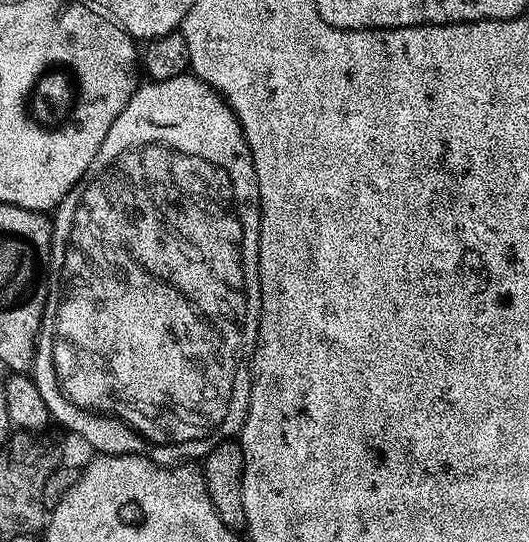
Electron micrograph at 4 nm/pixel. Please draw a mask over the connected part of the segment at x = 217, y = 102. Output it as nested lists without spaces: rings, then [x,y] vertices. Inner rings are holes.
[[[184,75],[146,84],[140,84],[136,88],[135,93],[125,107],[125,111],[121,111],[121,115],[117,115],[117,119],[113,119],[113,127],[109,127],[109,135],[105,135],[105,143],[101,143],[101,151],[97,151],[97,155],[87,172],[85,184],[82,186],[82,189],[84,189],[83,194],[79,197],[80,205],[76,207],[75,218],[71,221],[71,242],[68,243],[67,254],[63,257],[63,278],[59,281],[59,285],[63,290],[57,295],[57,301],[61,304],[62,310],[60,310],[58,321],[53,323],[53,330],[56,331],[57,337],[51,345],[51,361],[55,364],[55,377],[59,380],[60,387],[63,388],[63,397],[68,402],[76,405],[79,409],[90,410],[95,415],[114,415],[119,417],[120,420],[126,421],[142,440],[144,437],[145,440],[152,441],[155,445],[171,445],[173,443],[197,441],[215,431],[238,432],[242,430],[243,423],[247,419],[247,405],[239,405],[239,401],[235,401],[235,389],[241,388],[239,386],[239,368],[248,367],[249,358],[255,352],[255,340],[259,334],[261,299],[259,298],[259,287],[239,287],[243,277],[253,276],[253,261],[252,258],[251,261],[247,258],[250,254],[252,256],[253,243],[245,243],[245,227],[237,227],[237,223],[259,221],[259,217],[247,217],[247,213],[259,213],[259,180],[255,174],[255,169],[229,169],[229,167],[225,167],[221,163],[221,159],[215,161],[215,157],[203,157],[203,153],[213,153],[215,155],[215,137],[223,137],[223,145],[227,145],[227,137],[231,137],[231,129],[236,129],[239,126],[235,114],[231,112],[230,105],[211,86],[205,84],[200,77],[194,75]],[[135,141],[155,141],[155,143],[153,145],[135,145]]]

